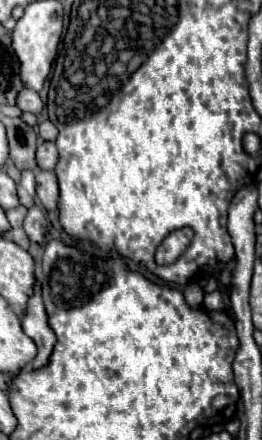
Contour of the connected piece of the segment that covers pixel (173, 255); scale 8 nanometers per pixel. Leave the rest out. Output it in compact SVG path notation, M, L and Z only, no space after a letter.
M183 227L183 229L167 235L156 250L156 263L158 265L175 263L178 257L184 253L185 247L189 247L191 239L193 239L193 229L191 227Z

